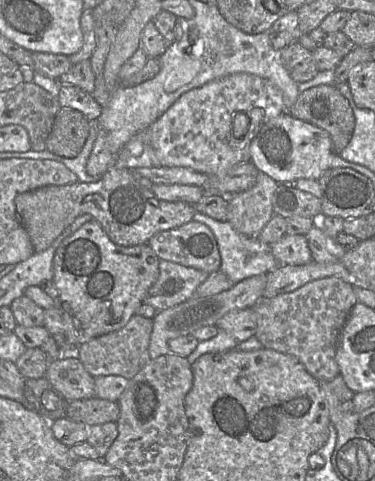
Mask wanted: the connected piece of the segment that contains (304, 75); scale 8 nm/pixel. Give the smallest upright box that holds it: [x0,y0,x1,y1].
[280,41,319,83]

